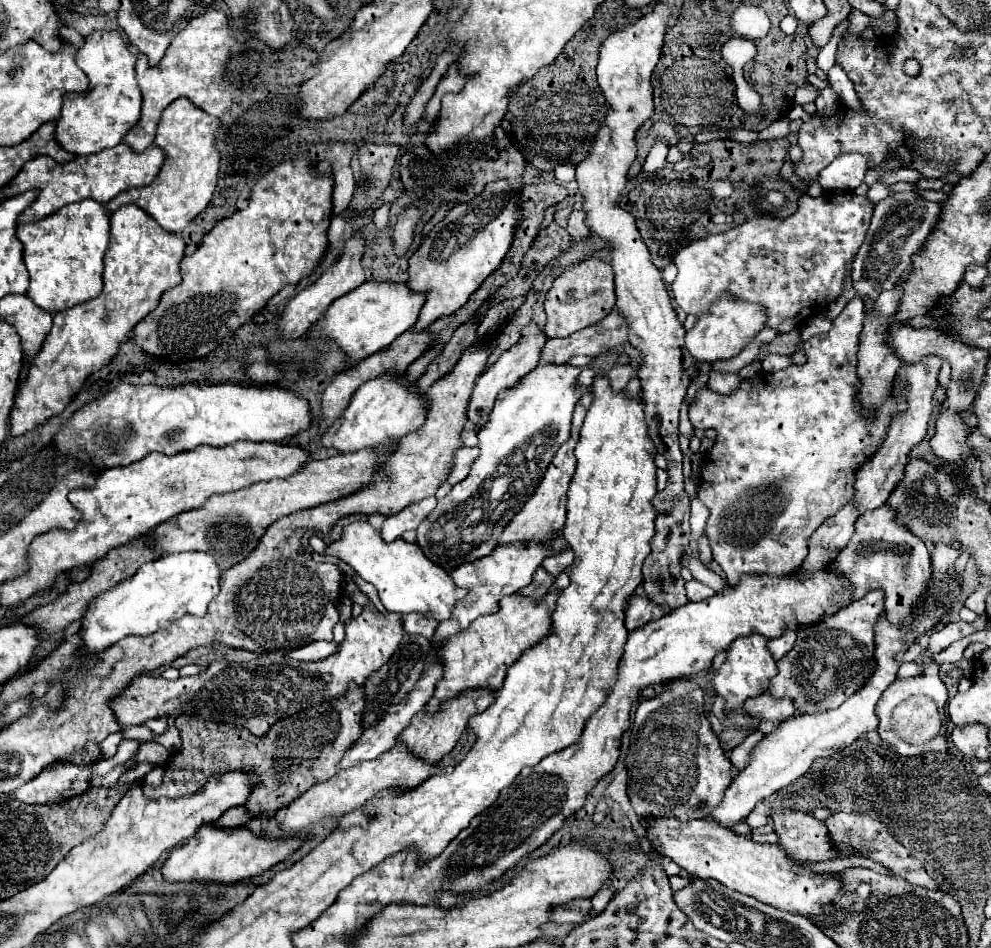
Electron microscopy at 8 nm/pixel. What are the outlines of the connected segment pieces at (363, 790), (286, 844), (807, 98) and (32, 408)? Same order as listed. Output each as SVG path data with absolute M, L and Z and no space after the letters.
M394 746L374 762L364 762L362 766L352 766L350 770L338 770L334 778L314 784L310 790L306 790L286 808L282 828L288 834L304 832L312 828L312 824L320 822L322 818L342 818L344 814L364 806L374 794L378 794L384 788L390 788L390 786L414 788L422 784L426 778L430 778L430 774L438 774L438 766L426 766L422 758L418 760L414 758L414 754L406 754L406 750L398 750L398 746Z
M212 824L202 826L190 842L184 846L178 846L170 852L162 866L162 878L168 884L178 884L178 882L202 882L202 884L234 884L252 876L258 876L272 868L274 864L286 860L292 852L296 852L310 836L294 836L286 840L278 838L264 838L252 834L246 826L236 826L236 828L216 828Z
M802 86L796 90L796 102L798 104L808 104L808 102L814 102L818 96L818 90L812 88L812 86Z
M122 206L110 218L110 246L104 256L104 290L98 298L82 302L66 312L54 314L54 324L48 336L42 342L42 350L34 356L32 366L26 374L26 382L20 384L16 392L16 400L10 412L10 436L24 436L26 432L36 430L52 416L64 412L64 408L74 400L86 380L98 372L102 366L110 364L110 360L118 354L120 344L128 338L128 332L146 318L156 306L160 296L180 284L180 260L184 256L184 240L182 236L170 234L162 230L162 226L148 216L138 206Z

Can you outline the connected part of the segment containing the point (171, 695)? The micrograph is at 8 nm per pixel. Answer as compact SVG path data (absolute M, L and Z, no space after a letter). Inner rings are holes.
M364 606L358 618L346 622L346 638L338 650L320 662L298 662L288 656L262 654L250 662L214 662L202 674L190 678L178 678L174 682L140 674L134 678L118 698L110 704L118 724L122 728L144 724L150 718L180 714L198 714L200 718L214 722L228 722L246 726L254 736L264 736L270 726L286 716L298 714L310 706L326 700L334 700L346 694L348 682L364 684L364 680L378 670L400 646L404 636L402 614L380 612ZM258 696L264 698L258 702Z

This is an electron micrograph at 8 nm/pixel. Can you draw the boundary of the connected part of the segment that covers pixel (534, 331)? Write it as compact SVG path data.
M532 322L526 324L520 334L522 334L520 340L480 374L476 386L473 388L467 415L468 419L477 427L483 426L488 421L490 410L494 408L494 400L496 400L498 392L516 386L522 380L522 376L526 376L530 370L534 370L538 366L538 350L542 350L542 346L546 344L546 340L548 340L546 334L538 328L538 324L532 324Z

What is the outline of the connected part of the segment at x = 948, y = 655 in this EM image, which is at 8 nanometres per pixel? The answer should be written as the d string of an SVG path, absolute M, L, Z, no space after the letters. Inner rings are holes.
M962 638L962 640L958 640L958 642L950 644L946 650L942 650L942 652L934 658L934 662L936 662L936 664L958 662L958 660L962 658L962 652L964 652L964 648L966 648L968 644L970 644L970 638Z

